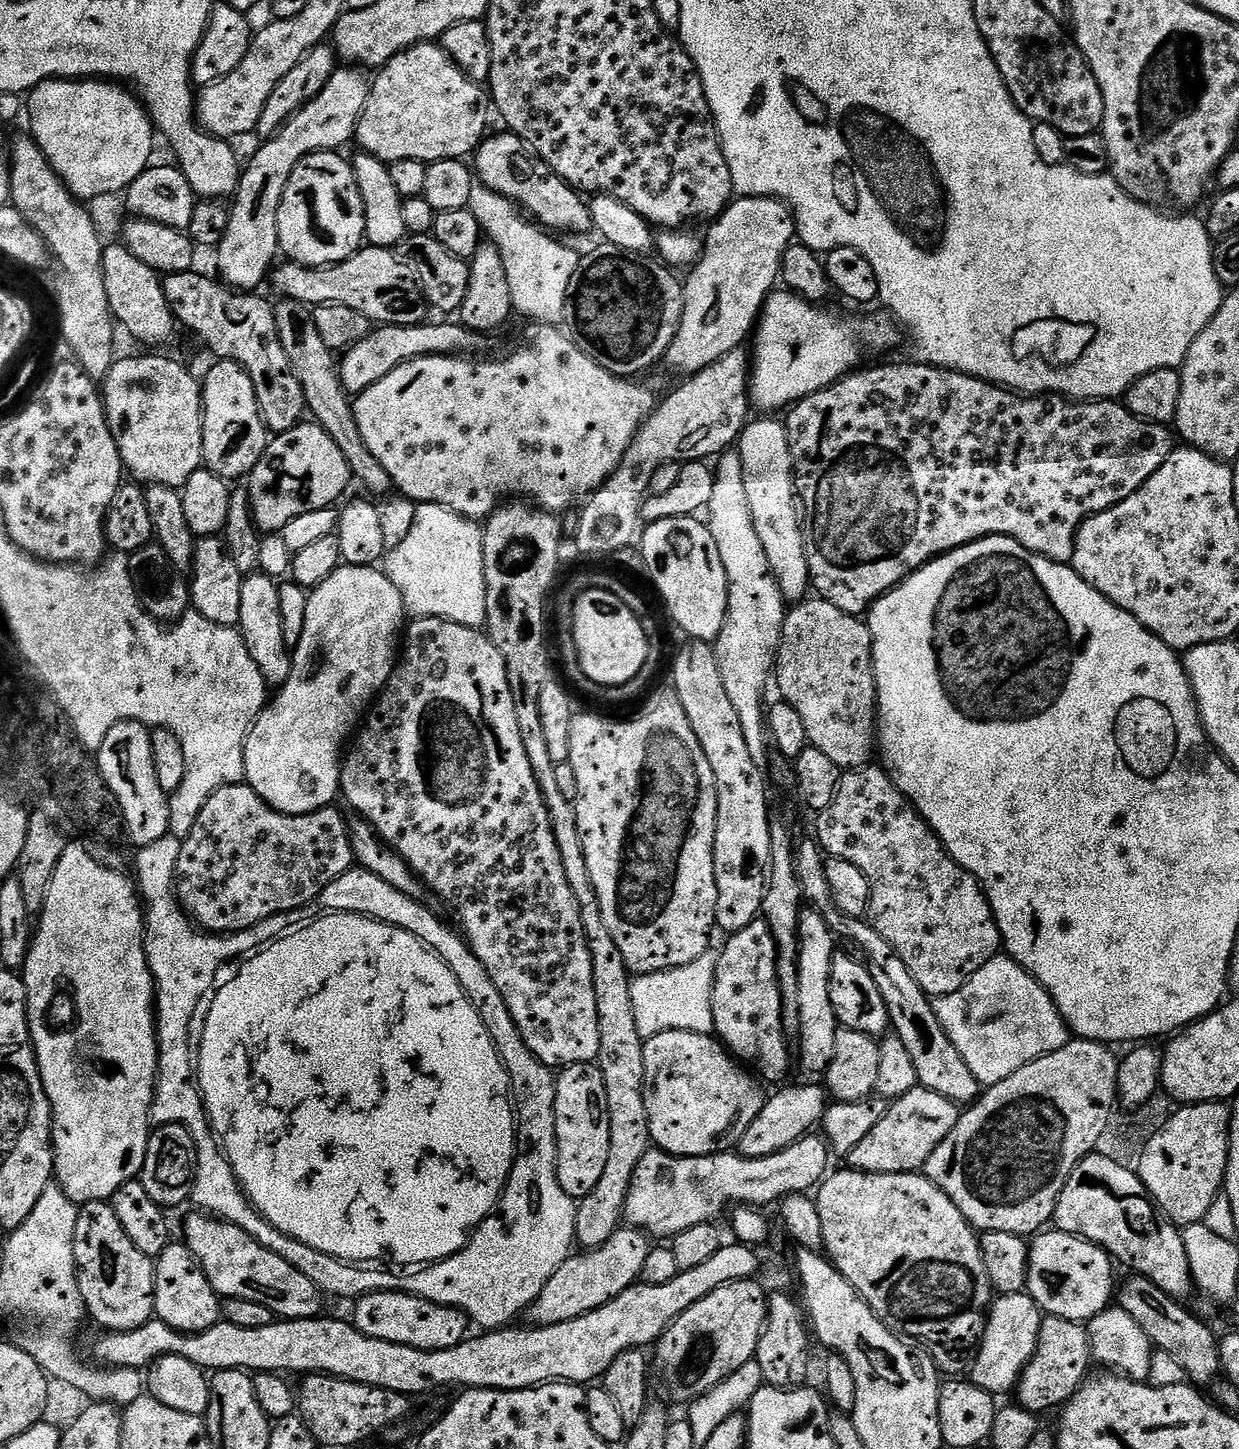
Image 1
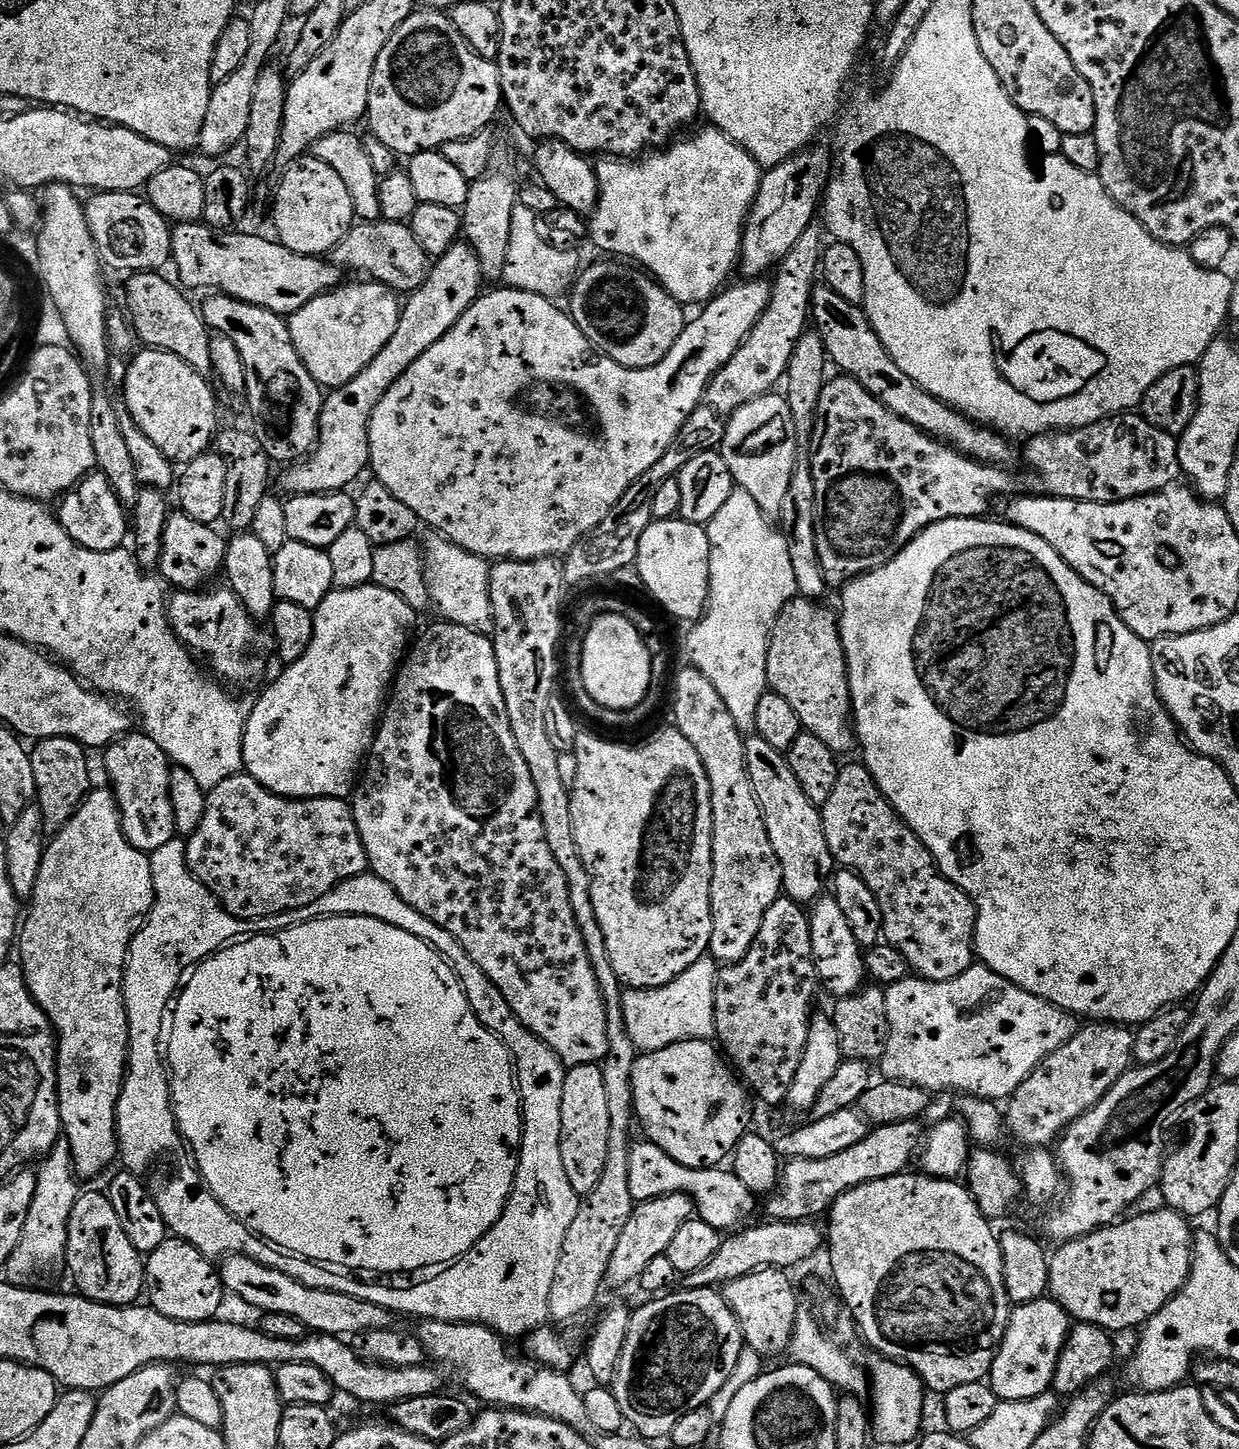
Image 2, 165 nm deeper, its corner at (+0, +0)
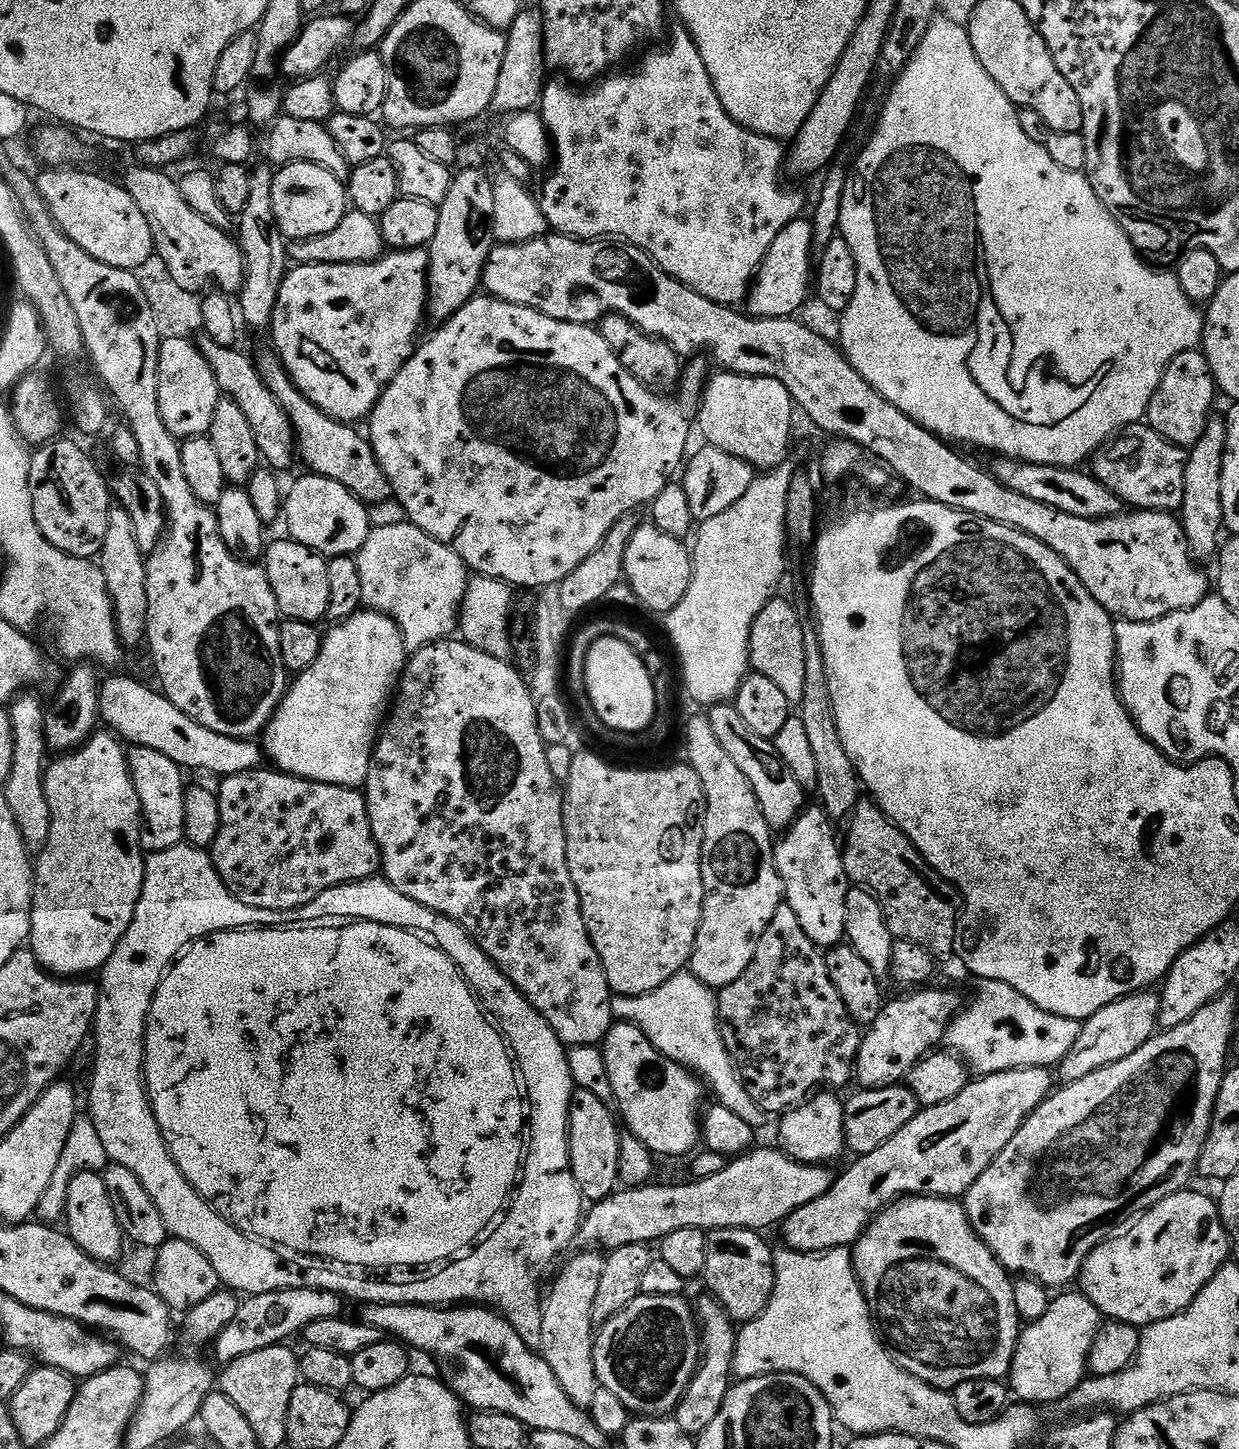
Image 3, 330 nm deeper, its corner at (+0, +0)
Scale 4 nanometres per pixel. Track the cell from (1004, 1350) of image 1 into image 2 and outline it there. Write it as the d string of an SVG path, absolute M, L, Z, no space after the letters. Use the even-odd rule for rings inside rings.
M1045 1298L1015 1305L990 1373L997 1401L1029 1400L1049 1391L1056 1379L1058 1358L1068 1340L1069 1331L1068 1311L1057 1300Z

